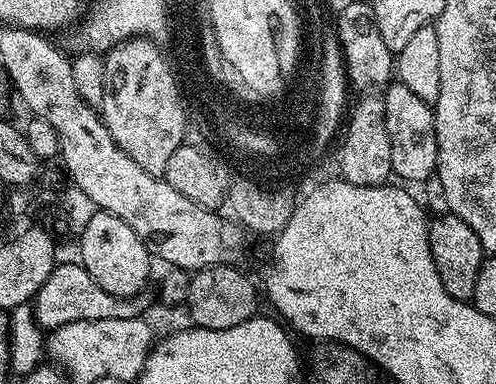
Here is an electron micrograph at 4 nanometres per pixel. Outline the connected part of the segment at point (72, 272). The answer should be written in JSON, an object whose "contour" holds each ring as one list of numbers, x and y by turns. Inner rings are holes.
{"contour":[[60,261,40,290,35,293,33,305,35,319,44,331,56,330,61,324,73,324,77,320,129,320,140,317,146,308,146,297,122,298,105,292,91,281,89,272,78,261]]}

